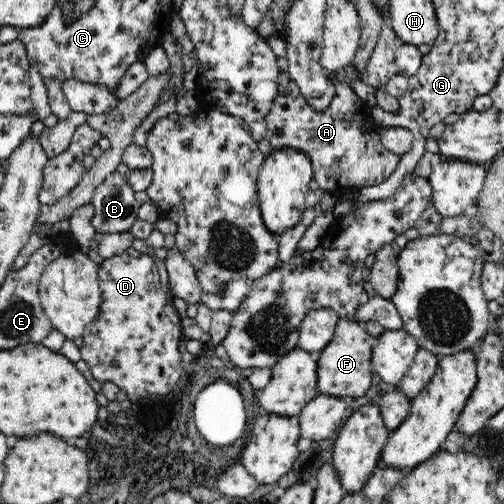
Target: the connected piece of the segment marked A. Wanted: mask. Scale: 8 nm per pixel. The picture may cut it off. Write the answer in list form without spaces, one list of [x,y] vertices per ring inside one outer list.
[[[350,63],[336,76],[335,98],[325,111],[316,112],[296,85],[284,73],[280,74],[276,99],[267,116],[265,138],[274,149],[292,149],[304,153],[313,170],[313,179],[324,190],[336,193],[342,186],[366,187],[384,182],[400,160],[400,155],[384,148],[378,132],[382,129],[370,117],[370,107],[349,86],[351,79],[359,79]]]

